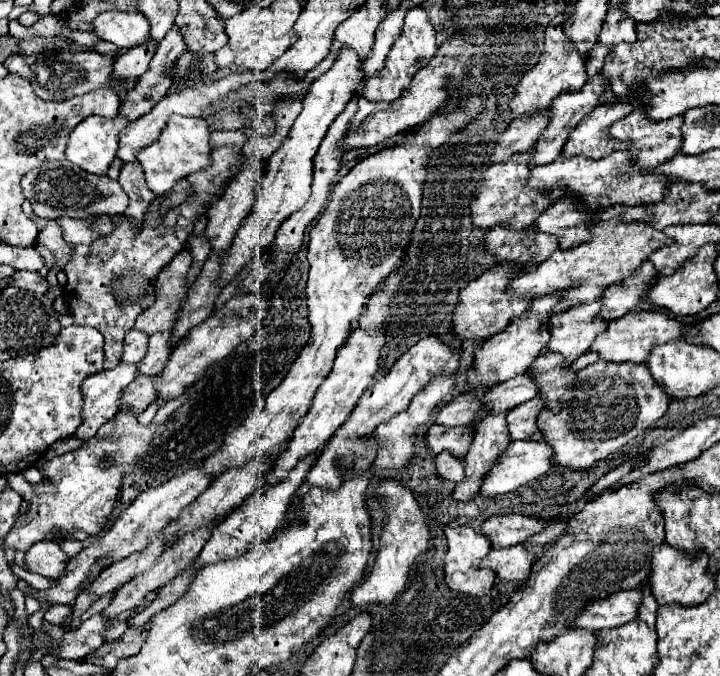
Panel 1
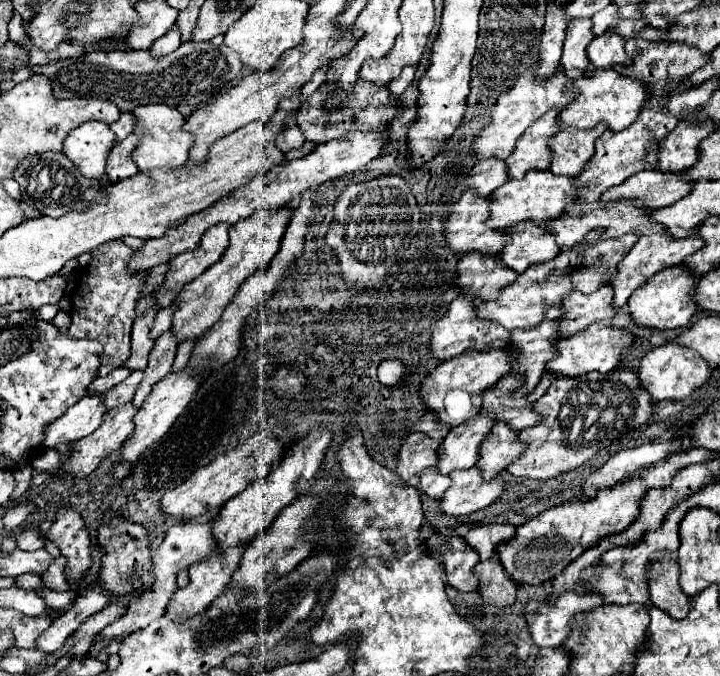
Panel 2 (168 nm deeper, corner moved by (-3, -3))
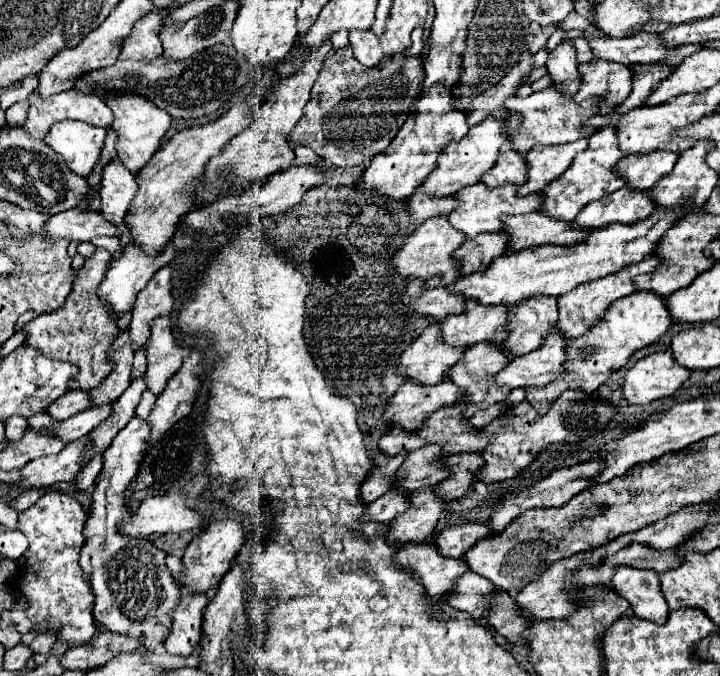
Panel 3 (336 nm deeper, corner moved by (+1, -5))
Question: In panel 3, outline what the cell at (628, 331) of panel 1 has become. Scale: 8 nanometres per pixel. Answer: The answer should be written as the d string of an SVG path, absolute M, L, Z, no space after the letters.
M547 333L539 349L511 359L509 365L495 375L495 383L509 389L525 385L541 387L551 383L563 369L565 345L567 339L559 337L559 333Z

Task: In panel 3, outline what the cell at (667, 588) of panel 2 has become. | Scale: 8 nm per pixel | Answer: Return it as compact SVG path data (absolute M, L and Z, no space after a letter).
M619 567L611 579L611 587L629 601L633 615L657 625L667 621L669 609L659 589L659 575L653 569Z

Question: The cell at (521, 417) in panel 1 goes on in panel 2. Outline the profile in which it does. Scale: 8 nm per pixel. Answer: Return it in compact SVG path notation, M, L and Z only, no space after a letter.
M505 421L495 423L495 431L491 431L491 439L483 443L479 449L479 463L477 467L483 471L483 479L491 479L497 473L505 471L523 451L527 449L527 443L517 439L519 431L511 429Z

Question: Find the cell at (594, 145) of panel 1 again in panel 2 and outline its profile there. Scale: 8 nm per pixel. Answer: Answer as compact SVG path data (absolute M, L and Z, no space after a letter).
M603 123L591 129L561 129L549 141L549 147L553 151L553 161L549 169L555 175L579 175L589 159L595 155L595 139L605 129L607 127Z

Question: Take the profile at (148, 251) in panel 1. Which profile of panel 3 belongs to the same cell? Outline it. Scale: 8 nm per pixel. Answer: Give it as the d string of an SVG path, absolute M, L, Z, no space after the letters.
M95 249L95 253L87 257L83 267L79 269L73 291L67 297L67 305L63 305L63 309L55 313L37 315L23 327L25 345L37 349L45 357L51 357L55 361L71 361L79 367L79 373L69 381L69 391L95 389L113 369L113 365L107 361L107 349L117 337L117 317L97 297L97 287L103 281L107 269L109 253L105 249Z

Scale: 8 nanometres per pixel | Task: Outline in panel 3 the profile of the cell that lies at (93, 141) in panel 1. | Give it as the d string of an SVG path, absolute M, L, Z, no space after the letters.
M67 119L53 125L43 141L53 151L63 155L71 171L87 177L99 161L105 133L107 131L103 127L93 127L83 121Z

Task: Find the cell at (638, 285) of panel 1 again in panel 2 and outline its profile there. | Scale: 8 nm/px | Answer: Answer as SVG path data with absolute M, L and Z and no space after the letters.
M605 285L595 293L579 293L573 291L563 297L565 303L565 315L559 319L561 337L571 337L583 329L587 329L591 323L603 321L609 323L619 315L619 311L613 305L613 287Z

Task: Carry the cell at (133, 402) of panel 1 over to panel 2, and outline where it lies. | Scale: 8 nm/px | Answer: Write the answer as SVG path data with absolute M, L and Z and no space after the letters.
M125 403L125 405L119 405L119 407L113 407L107 411L107 419L103 421L103 427L99 427L99 431L95 431L93 435L85 437L85 439L79 439L73 443L73 455L67 459L67 461L61 461L59 459L59 453L55 449L45 449L39 453L39 459L31 461L31 465L35 469L41 469L41 471L51 471L51 473L67 473L67 475L75 475L75 477L85 477L89 475L111 451L119 449L123 445L123 441L127 441L135 429L135 423L133 423L133 417L135 413L139 411L139 407L135 403Z

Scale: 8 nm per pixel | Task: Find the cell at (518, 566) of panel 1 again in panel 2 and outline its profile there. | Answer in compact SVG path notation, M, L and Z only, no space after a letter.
M497 557L477 563L475 573L481 577L479 593L481 593L483 601L497 605L497 607L515 603L519 583L515 579L511 579L511 575L507 575L505 567L499 563Z

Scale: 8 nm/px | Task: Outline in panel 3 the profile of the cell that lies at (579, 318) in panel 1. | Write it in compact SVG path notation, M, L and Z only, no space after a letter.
M479 343L479 345L471 345L463 351L463 357L445 373L445 379L449 379L451 383L455 383L457 387L463 389L463 399L467 403L467 407L473 409L487 409L493 403L499 403L507 397L509 389L499 389L495 385L495 373L499 369L503 369L503 365L507 365L509 357L503 357L499 353L499 347L493 343Z

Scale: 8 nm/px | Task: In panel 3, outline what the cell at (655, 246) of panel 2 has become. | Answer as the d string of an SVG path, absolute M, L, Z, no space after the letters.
M647 257L635 265L625 265L623 269L619 269L617 273L611 273L607 277L599 277L595 281L587 281L587 283L581 283L577 285L573 291L565 293L565 295L559 295L557 297L557 311L559 311L559 317L557 317L557 323L555 323L555 329L565 337L565 339L573 339L573 337L579 337L583 335L587 329L591 329L591 325L595 325L599 319L603 319L603 313L607 311L607 307L621 299L621 297L627 297L633 293L633 277L635 275L641 275L641 273L651 273L651 269L655 269L657 265L657 257Z

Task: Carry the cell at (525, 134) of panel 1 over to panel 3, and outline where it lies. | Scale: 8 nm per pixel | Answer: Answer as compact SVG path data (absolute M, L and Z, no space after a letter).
M419 187L415 191L415 197L411 197L407 211L413 223L423 223L431 217L451 213L451 197L441 197L439 201L431 201L431 197L423 193L423 187Z

